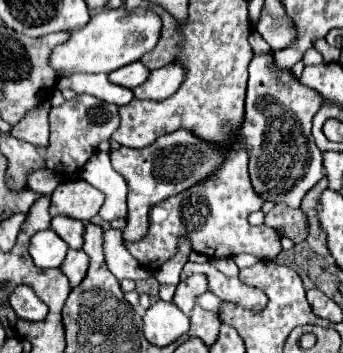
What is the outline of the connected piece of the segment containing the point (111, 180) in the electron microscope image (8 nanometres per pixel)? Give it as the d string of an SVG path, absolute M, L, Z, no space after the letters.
M102 150L94 152L92 158L86 162L86 166L82 168L80 178L90 182L100 192L104 192L105 201L98 213L102 220L112 222L112 220L120 220L120 218L127 219L128 190L126 182L110 166L108 152L102 152Z

